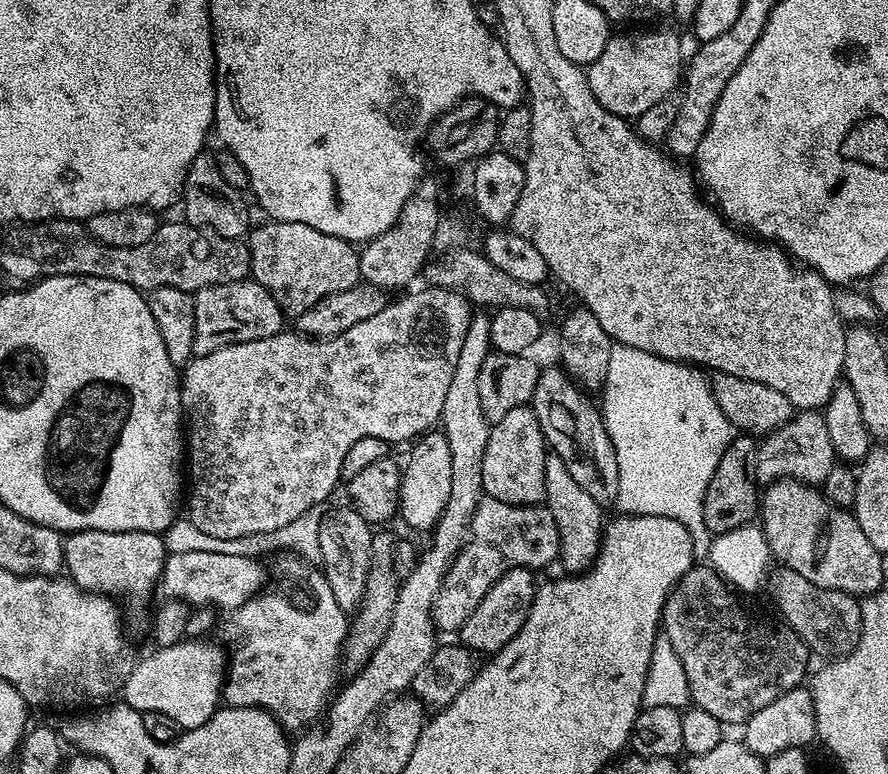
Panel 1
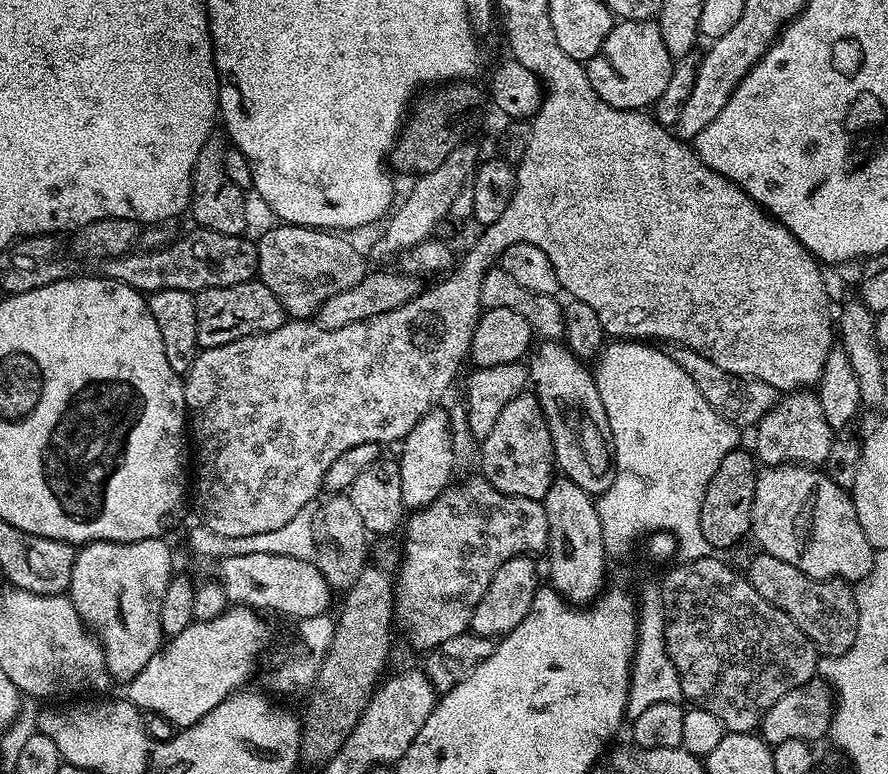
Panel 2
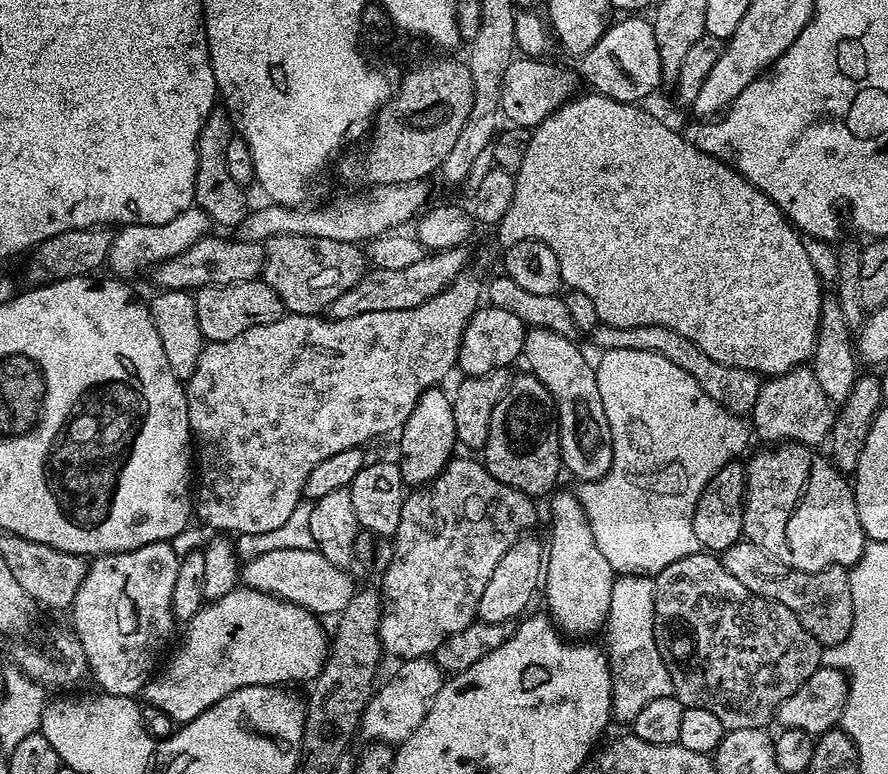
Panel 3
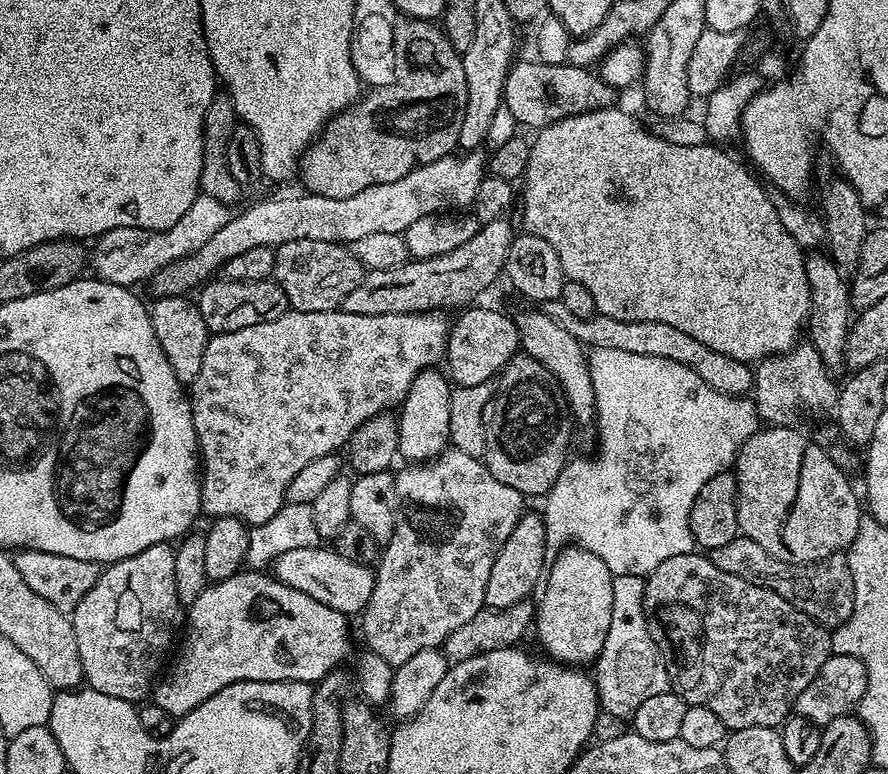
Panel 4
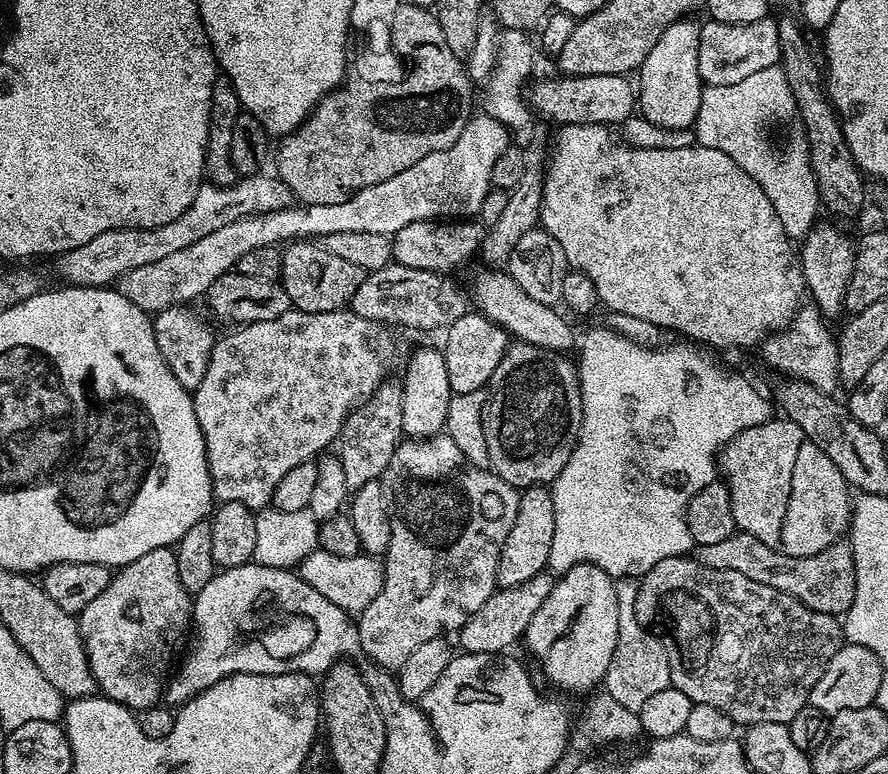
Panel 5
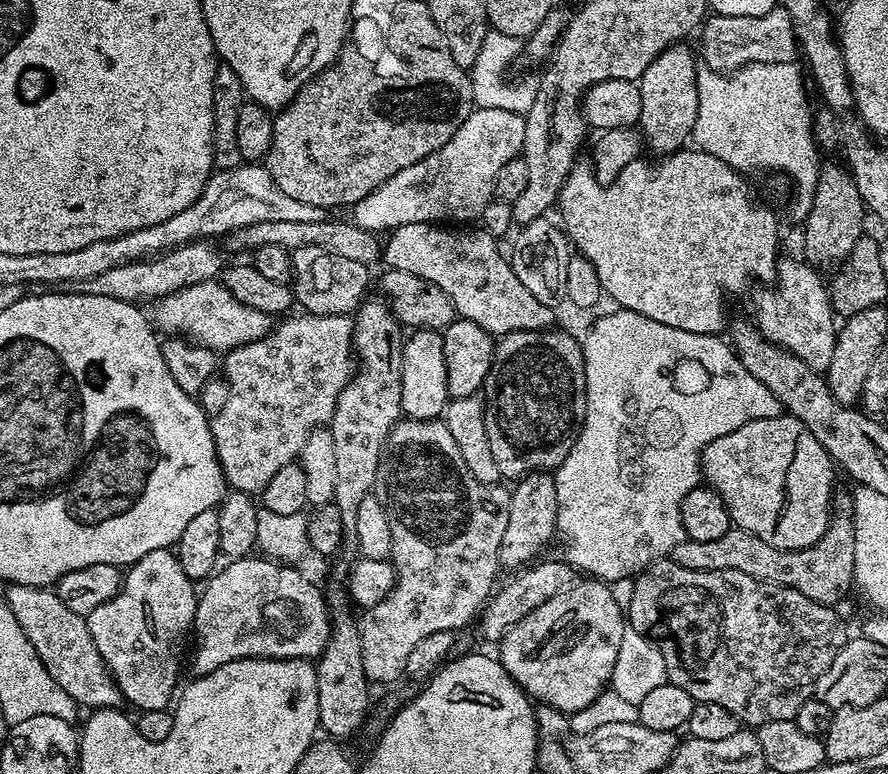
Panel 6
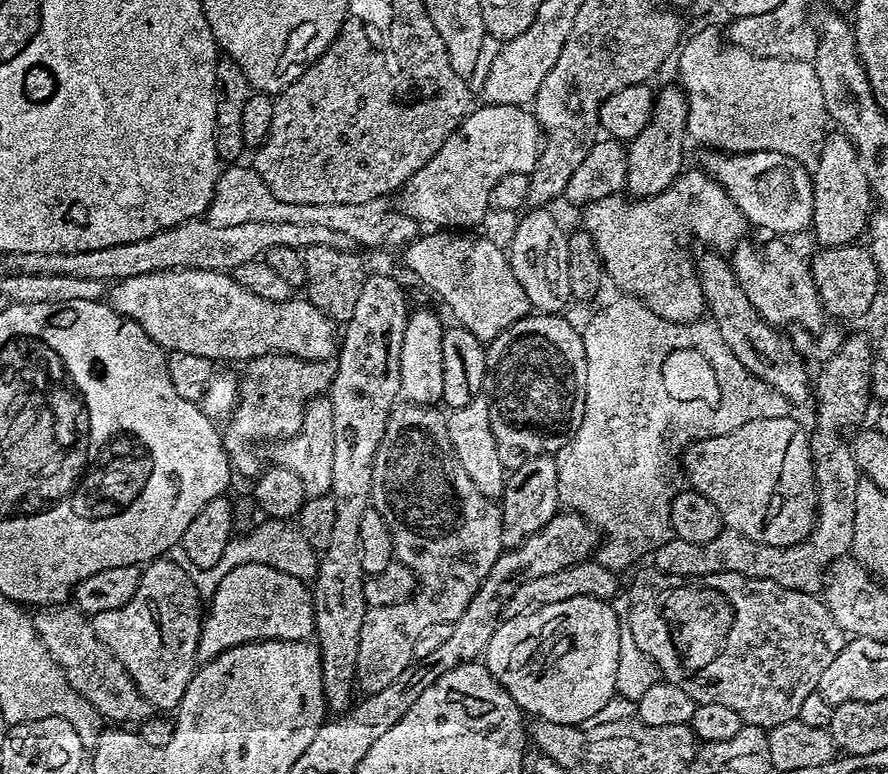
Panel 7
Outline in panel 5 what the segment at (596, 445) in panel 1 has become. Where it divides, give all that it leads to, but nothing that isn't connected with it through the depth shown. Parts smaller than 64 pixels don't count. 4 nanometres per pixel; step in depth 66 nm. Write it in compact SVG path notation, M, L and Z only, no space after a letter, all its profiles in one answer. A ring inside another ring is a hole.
M486 270L480 275L472 289L472 300L481 315L484 315L501 325L505 332L521 343L548 348L552 351L568 352L576 344L576 334L571 326L551 304L537 302L504 270ZM477 304L477 305L476 305Z

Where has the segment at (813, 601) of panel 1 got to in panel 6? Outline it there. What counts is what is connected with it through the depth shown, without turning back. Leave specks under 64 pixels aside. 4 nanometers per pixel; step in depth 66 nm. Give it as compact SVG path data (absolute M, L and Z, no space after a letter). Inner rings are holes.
M837 491L830 505L834 515L828 521L828 529L814 546L802 550L782 550L762 542L754 534L735 526L729 527L722 538L714 542L698 542L684 539L674 546L670 558L686 570L738 570L750 574L755 580L765 580L767 584L781 584L814 598L819 604L835 605L854 580L854 522L852 521L853 493Z

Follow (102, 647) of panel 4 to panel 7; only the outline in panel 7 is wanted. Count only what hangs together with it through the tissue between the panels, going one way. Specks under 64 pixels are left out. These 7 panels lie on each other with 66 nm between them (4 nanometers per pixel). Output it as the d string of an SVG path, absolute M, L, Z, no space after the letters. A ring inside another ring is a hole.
M170 558L143 565L136 597L118 610L91 617L97 638L126 666L130 678L153 709L168 714L180 707L182 694L198 667L202 597L196 584Z

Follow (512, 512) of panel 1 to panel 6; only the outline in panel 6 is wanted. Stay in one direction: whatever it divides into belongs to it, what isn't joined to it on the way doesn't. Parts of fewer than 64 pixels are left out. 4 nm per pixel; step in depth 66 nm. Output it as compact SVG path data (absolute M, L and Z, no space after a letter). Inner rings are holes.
M401 418L390 430L388 441L384 444L384 452L378 462L374 494L382 502L382 506L390 518L390 534L392 535L392 555L390 559L392 565L396 567L396 584L390 590L390 594L386 594L386 598L382 598L382 602L363 609L358 616L360 641L362 642L362 670L366 670L369 681L373 685L392 684L399 676L403 677L405 675L406 658L410 658L414 646L418 646L418 642L422 642L422 638L430 638L430 634L438 634L439 632L455 633L456 628L466 627L471 620L473 623L477 614L487 604L489 596L492 595L498 584L496 571L501 571L502 568L500 563L502 534L506 534L506 521L510 518L510 498L512 494L507 487L503 488L502 485L503 483L500 482L487 486L482 485L478 482L478 478L474 478L474 474L470 474L466 462L462 462L458 442L454 442L454 438L450 435L450 430L444 424L443 419L411 420Z

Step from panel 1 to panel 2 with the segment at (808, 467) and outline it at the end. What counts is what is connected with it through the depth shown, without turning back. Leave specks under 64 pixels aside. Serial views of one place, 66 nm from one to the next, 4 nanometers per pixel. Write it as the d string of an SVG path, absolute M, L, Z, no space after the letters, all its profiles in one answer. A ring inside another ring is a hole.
M797 390L781 395L776 405L756 423L754 455L761 465L803 464L820 466L825 463L834 441L834 430L822 414L815 391Z

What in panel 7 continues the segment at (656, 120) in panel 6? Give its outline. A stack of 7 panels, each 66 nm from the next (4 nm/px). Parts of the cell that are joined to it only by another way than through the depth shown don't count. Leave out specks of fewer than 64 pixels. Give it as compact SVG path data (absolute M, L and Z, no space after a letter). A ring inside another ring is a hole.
M676 86L657 91L654 96L652 121L626 144L626 188L633 192L633 197L657 196L659 192L665 192L680 175L685 167L683 140L686 140L687 126L688 105L683 91Z

